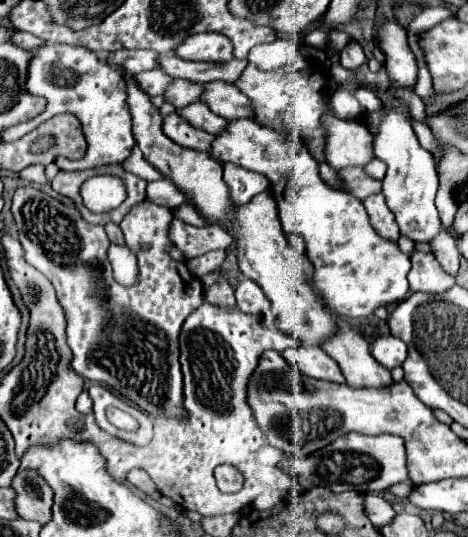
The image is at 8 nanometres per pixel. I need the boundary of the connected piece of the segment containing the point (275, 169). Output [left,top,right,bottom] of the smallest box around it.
[210,119,410,319]

